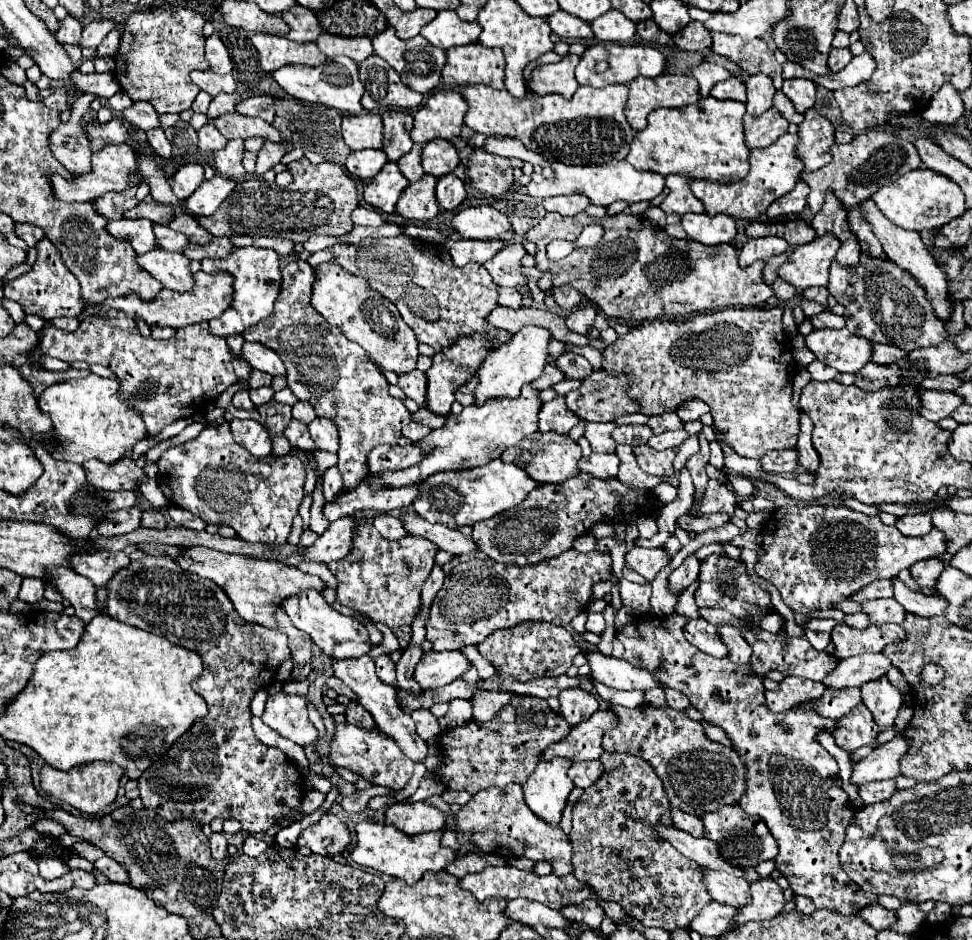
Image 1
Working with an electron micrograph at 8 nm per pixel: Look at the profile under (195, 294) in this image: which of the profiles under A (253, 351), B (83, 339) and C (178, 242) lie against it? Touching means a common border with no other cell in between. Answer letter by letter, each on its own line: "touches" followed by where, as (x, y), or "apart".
A: apart
B: touches (118, 309)
C: apart

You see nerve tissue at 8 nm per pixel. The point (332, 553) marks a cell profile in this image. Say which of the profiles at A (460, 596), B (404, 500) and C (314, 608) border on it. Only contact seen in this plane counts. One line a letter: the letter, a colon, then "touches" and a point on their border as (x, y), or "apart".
A: apart
B: touches (340, 517)
C: apart

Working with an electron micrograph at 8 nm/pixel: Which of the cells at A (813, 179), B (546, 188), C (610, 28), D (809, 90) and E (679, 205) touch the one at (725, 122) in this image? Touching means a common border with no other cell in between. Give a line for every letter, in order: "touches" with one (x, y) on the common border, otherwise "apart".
A: apart
B: touches (643, 171)
C: apart
D: apart
E: touches (678, 174)

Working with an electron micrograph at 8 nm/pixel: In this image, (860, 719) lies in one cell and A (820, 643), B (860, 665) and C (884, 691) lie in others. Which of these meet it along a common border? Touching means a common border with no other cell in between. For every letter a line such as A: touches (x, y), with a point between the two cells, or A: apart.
A: apart
B: apart
C: touches (872, 716)

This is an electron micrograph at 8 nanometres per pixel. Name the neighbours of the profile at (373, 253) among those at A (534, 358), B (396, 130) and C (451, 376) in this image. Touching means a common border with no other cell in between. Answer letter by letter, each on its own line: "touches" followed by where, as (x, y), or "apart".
A: touches (504, 342)
B: apart
C: touches (468, 335)

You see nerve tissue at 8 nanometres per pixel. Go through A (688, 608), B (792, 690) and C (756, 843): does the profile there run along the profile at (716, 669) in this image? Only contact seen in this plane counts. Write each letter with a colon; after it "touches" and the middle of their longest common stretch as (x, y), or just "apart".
A: touches (681, 615)
B: touches (770, 709)
C: touches (766, 826)

